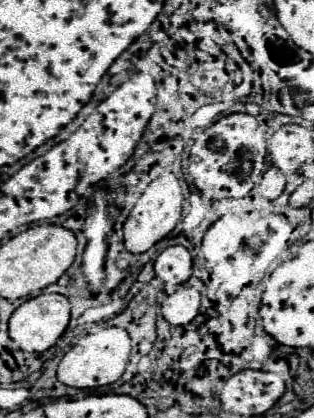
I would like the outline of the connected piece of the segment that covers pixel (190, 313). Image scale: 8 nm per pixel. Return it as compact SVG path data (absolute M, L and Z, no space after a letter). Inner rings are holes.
M184 284L164 298L164 302L160 304L160 314L166 322L174 326L184 326L198 316L200 300L202 294L190 284Z

